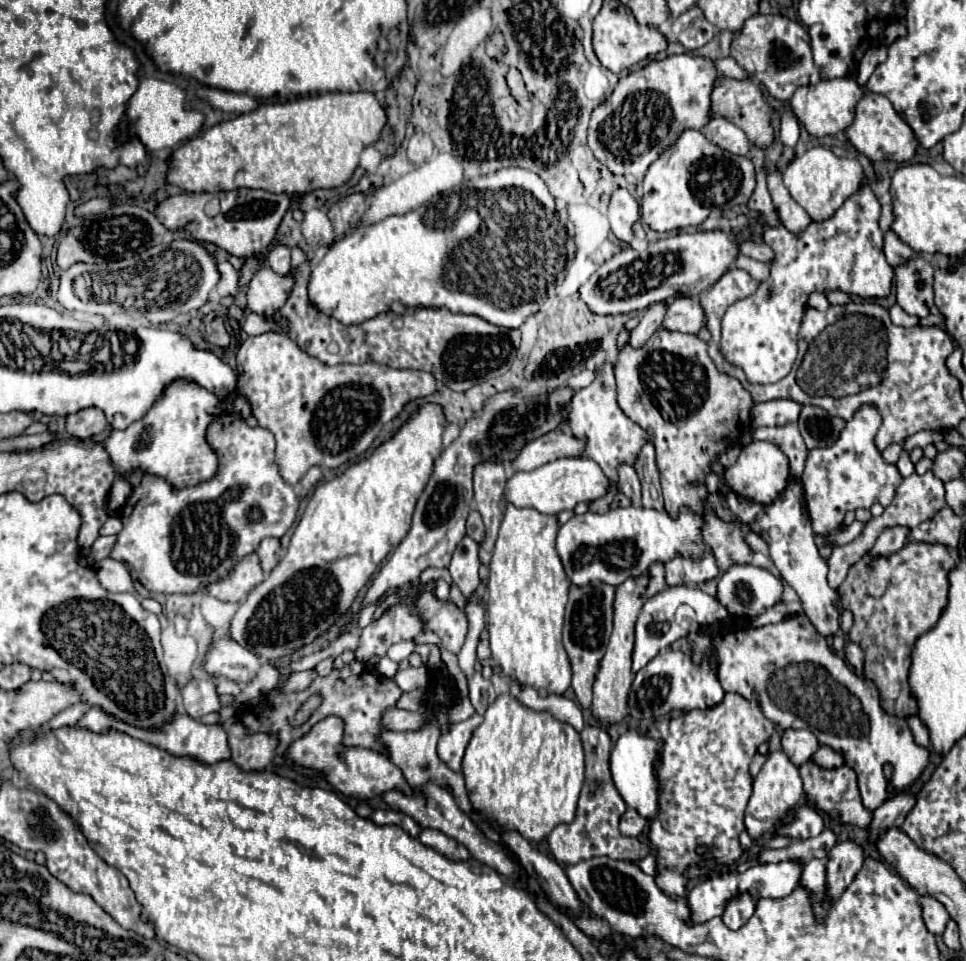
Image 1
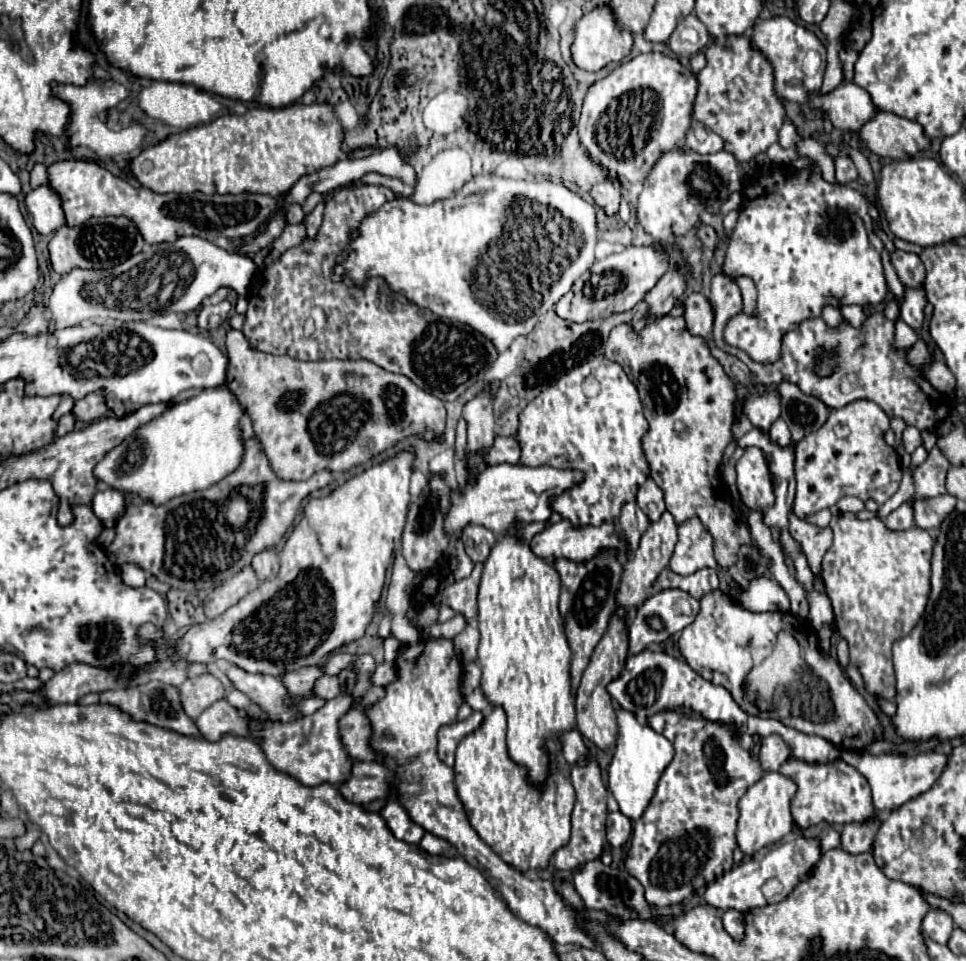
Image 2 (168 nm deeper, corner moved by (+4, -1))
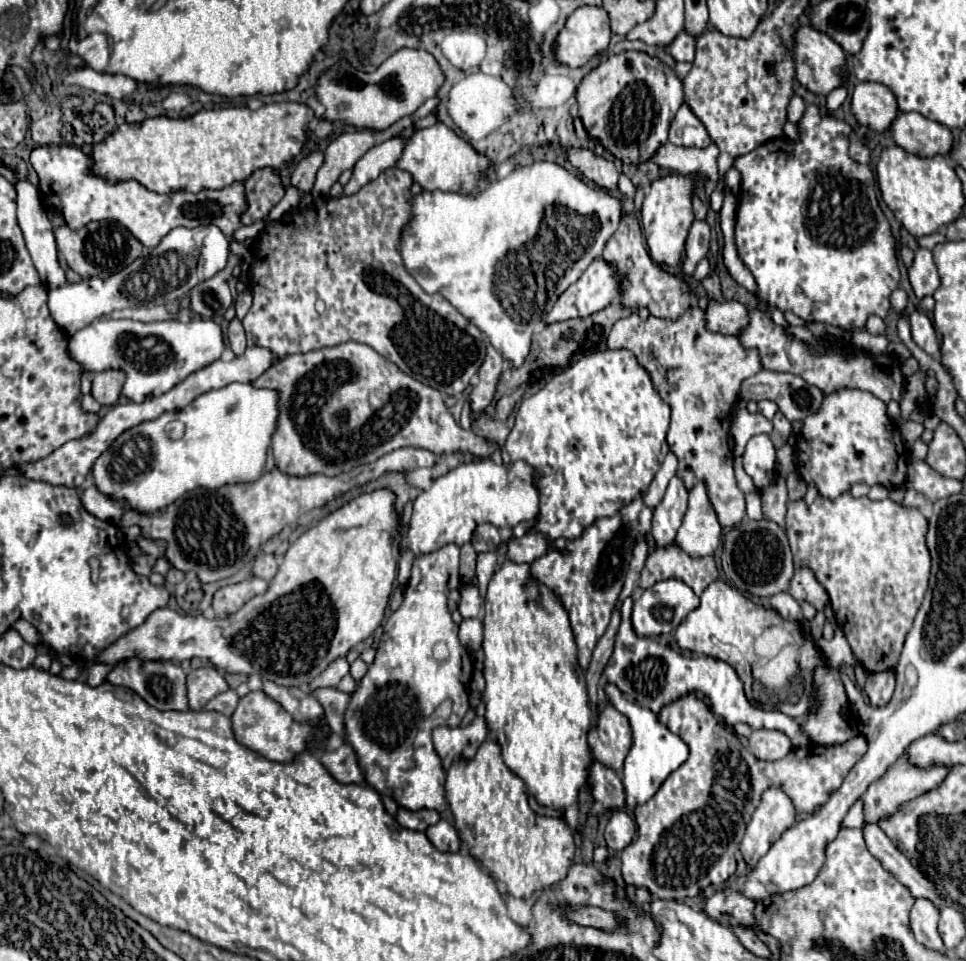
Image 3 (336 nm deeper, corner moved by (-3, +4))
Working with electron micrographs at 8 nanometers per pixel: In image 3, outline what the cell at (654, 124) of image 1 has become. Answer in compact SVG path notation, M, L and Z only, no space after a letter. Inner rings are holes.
M624 51L618 55L610 55L596 69L584 75L578 85L576 99L580 105L580 119L592 139L600 141L614 157L624 163L642 163L650 159L658 151L658 147L668 141L668 127L672 117L684 103L684 91L682 81L658 57L650 57L642 51Z

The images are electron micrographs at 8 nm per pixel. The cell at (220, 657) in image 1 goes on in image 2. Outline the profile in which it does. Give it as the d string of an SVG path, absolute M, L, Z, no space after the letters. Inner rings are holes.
M229 664L227 678L233 682L237 690L247 694L251 702L259 704L271 720L293 720L297 712L297 704L287 706L287 690L279 678L267 674L249 674L239 666Z

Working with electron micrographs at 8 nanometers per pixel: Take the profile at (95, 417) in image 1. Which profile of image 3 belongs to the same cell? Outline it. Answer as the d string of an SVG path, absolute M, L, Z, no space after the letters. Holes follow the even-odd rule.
M108 369L92 375L92 395L100 401L100 405L114 405L118 403L122 385L126 377L120 369Z

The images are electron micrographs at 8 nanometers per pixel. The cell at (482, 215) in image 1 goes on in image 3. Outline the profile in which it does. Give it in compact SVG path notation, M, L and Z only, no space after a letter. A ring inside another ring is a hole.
M548 161L532 163L528 167L516 167L506 179L492 183L490 187L482 189L472 197L452 191L424 191L416 195L412 207L414 207L414 219L410 225L404 227L400 243L402 259L408 273L418 281L418 285L426 293L442 293L464 317L468 317L490 339L494 349L498 349L512 367L520 367L524 363L530 351L534 331L532 327L536 327L544 319L548 301L546 285L554 289L552 295L554 299L550 305L552 309L560 293L564 293L574 281L578 281L594 259L602 256L606 241L618 229L618 223L622 219L620 199L612 197L604 189L588 187L582 179L578 179L564 167ZM542 269L567 270L562 277L552 275L546 277L544 281Z

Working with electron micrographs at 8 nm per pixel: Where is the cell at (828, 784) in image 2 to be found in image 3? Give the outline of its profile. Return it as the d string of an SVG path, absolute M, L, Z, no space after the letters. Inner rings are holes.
M694 693L680 697L678 701L663 707L658 718L688 745L690 757L680 769L676 769L664 781L664 785L650 801L634 809L638 835L622 851L620 861L622 861L622 877L626 883L646 887L660 899L696 897L706 887L720 889L724 881L730 875L734 875L736 871L734 853L738 851L746 825L750 823L750 817L758 807L760 797L766 789L780 787L792 799L800 817L810 815L816 811L816 807L828 801L828 797L842 785L848 771L866 753L866 739L862 735L856 735L852 737L852 741L846 741L844 745L796 747L788 753L786 761L760 761L760 759L754 761L754 755L748 749L744 749L736 733L724 721L716 719L710 707Z

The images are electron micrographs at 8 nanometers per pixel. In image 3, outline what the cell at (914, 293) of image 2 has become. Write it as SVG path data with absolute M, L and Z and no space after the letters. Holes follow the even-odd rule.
M914 311L910 315L910 331L912 331L912 341L922 349L926 351L928 355L936 357L938 355L938 349L940 349L940 343L938 343L938 337L936 337L936 331L934 331L934 325L932 321L922 315L920 311Z

